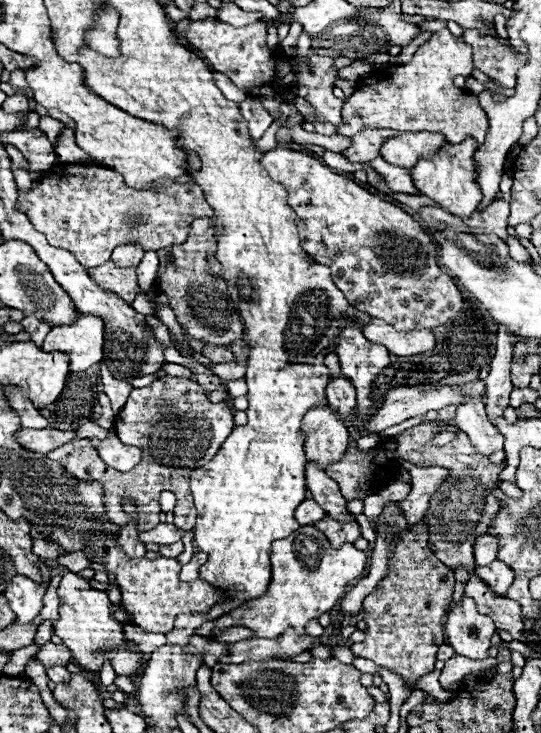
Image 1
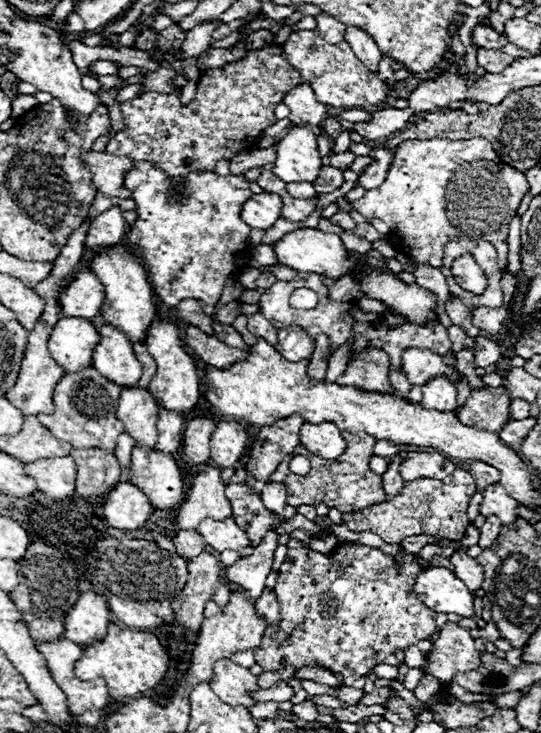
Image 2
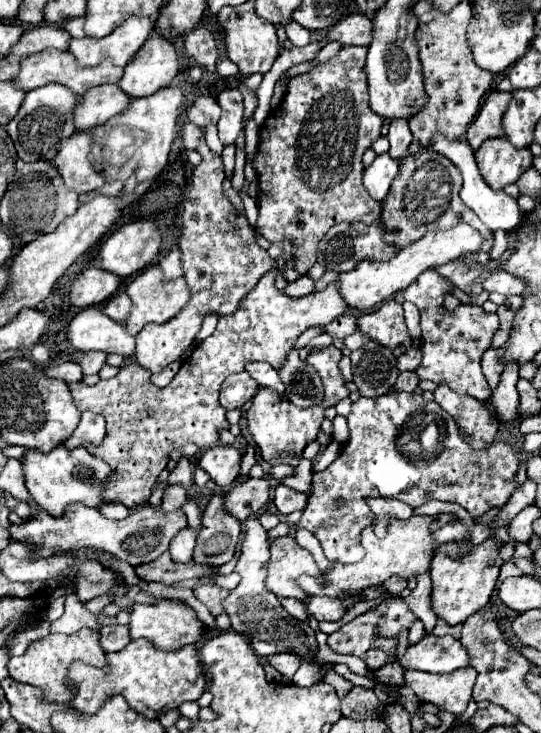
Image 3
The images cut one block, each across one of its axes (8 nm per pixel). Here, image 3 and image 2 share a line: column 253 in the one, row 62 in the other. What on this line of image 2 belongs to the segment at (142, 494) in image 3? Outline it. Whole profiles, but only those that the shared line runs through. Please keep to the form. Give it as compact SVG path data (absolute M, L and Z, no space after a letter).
M298 30L292 32L284 42L284 52L288 62L300 72L302 82L308 82L318 98L318 102L334 108L368 108L376 106L386 98L388 86L374 72L354 56L348 42L326 44L318 30Z

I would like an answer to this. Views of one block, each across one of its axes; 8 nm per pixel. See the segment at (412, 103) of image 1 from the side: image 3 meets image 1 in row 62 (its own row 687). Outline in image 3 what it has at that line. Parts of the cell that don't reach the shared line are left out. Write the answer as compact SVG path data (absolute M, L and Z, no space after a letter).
M470 666L450 674L406 670L404 682L408 688L412 688L416 696L422 696L422 702L432 702L442 710L450 710L460 716L472 698L476 676L476 670Z

